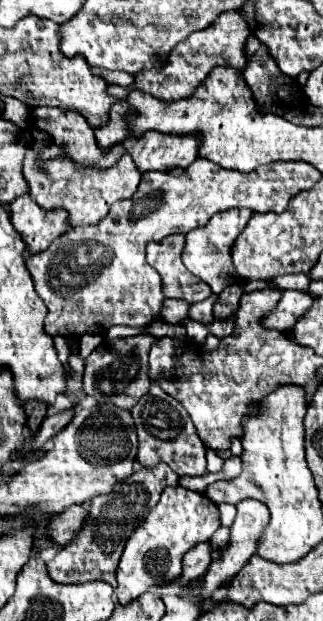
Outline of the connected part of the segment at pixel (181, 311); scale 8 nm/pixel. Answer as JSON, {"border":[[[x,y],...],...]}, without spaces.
{"border":[[[164,300],[164,310],[160,312],[160,318],[168,324],[178,324],[182,320],[188,320],[188,308],[190,304],[184,300]]]}

